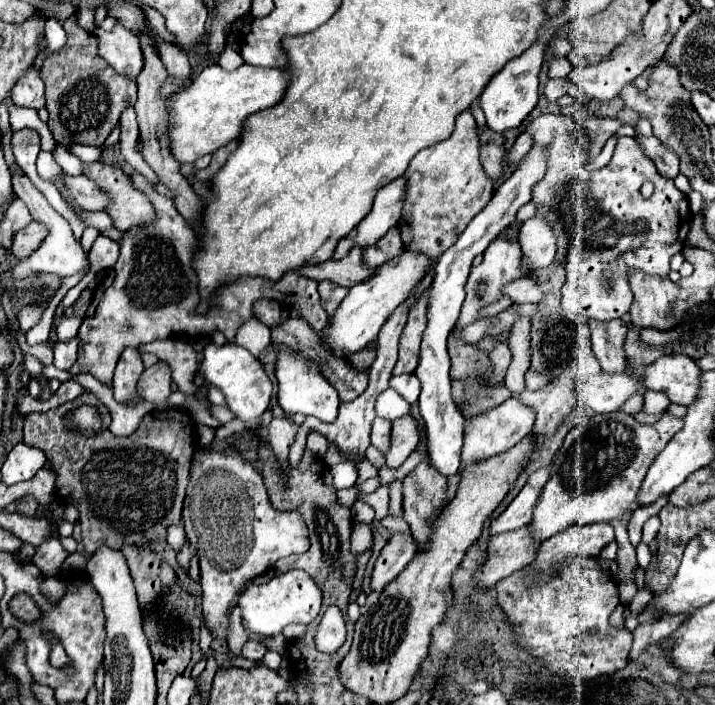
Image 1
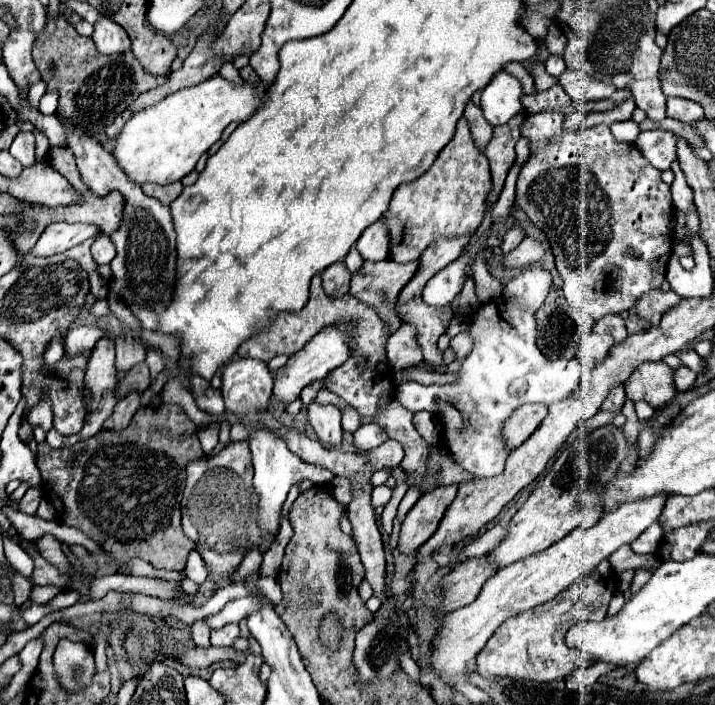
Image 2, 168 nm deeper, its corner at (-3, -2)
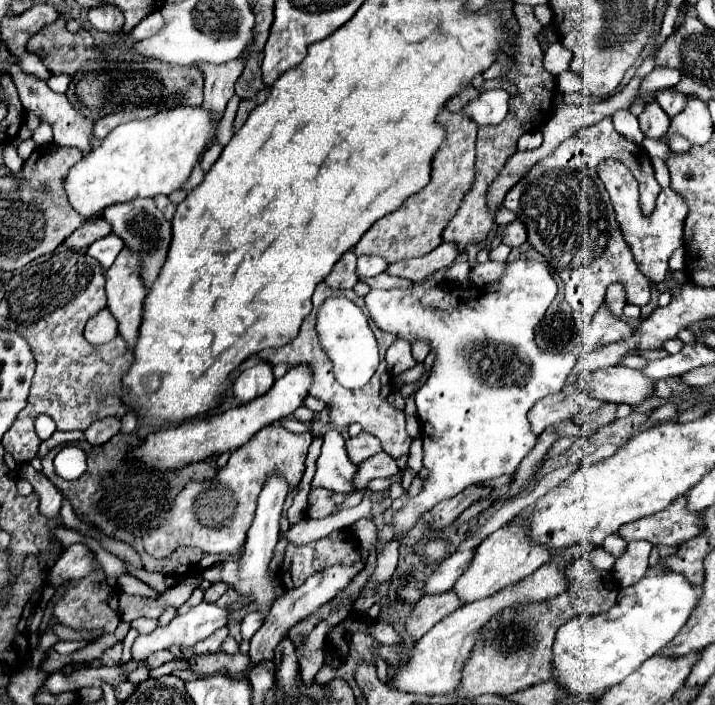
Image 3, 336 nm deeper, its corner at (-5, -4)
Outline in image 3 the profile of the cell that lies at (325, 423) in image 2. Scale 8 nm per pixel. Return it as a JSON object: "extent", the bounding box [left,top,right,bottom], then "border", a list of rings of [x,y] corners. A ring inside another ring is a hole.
{"extent":[311,430,357,494],"border":[[[329,430],[323,436],[323,448],[317,458],[317,470],[311,480],[311,488],[323,486],[333,492],[351,494],[351,478],[355,470],[357,466],[347,456],[343,436],[335,430]]]}

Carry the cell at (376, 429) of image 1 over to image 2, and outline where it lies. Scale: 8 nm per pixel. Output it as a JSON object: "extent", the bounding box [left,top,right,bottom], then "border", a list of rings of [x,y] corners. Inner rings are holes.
{"extent":[353,424,387,450],"border":[[[365,424],[365,426],[357,428],[357,432],[353,432],[353,444],[355,444],[357,450],[377,448],[385,440],[387,440],[387,434],[377,424]]]}

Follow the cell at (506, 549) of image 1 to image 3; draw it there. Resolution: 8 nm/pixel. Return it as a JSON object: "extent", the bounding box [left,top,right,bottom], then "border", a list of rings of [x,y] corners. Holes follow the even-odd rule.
{"extent":[407,592,461,640],"border":[[[441,592],[441,594],[427,594],[417,604],[413,614],[407,620],[407,632],[413,636],[413,640],[419,640],[423,634],[427,634],[439,620],[449,616],[453,610],[461,606],[461,598],[453,592]]]}

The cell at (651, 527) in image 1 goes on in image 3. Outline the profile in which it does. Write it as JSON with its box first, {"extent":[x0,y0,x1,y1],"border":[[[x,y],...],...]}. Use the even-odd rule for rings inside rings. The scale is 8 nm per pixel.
{"extent":[613,540,653,588],"border":[[[643,540],[627,544],[627,552],[621,558],[617,558],[613,568],[613,578],[619,584],[619,588],[629,588],[645,576],[651,548],[653,548],[651,542]]]}

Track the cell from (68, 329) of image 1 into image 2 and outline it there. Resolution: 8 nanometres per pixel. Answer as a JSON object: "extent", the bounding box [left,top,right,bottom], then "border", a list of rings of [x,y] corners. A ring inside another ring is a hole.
{"extent":[145,348,163,380],"border":[[[149,348],[145,362],[149,366],[151,380],[155,380],[163,370],[163,358],[161,358],[161,354],[157,354],[153,348]]]}

